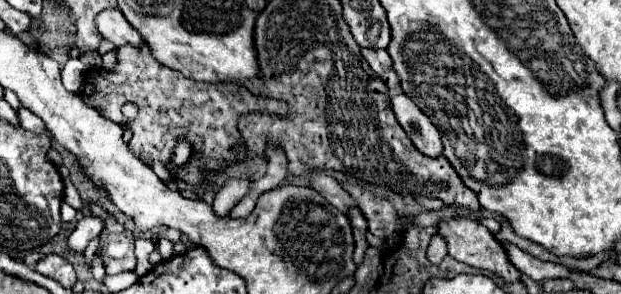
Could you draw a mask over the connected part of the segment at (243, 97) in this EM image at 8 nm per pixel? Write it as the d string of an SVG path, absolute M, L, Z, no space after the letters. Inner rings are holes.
M130 45L120 47L118 65L112 71L92 71L88 75L82 99L86 99L90 107L100 107L112 121L120 121L132 129L134 135L128 145L130 151L140 155L140 159L160 159L168 165L176 141L188 139L194 151L200 153L208 165L184 165L172 171L178 179L196 185L202 185L206 173L218 169L222 163L246 161L248 151L236 129L236 121L242 113L268 111L286 115L286 103L276 99L258 99L236 83L198 83L194 79L188 79L182 73L160 65L152 57L150 49L146 49L146 45L138 51L134 51ZM194 99L208 99L208 103L196 105ZM124 103L138 105L136 119L126 119L122 115L120 109Z

